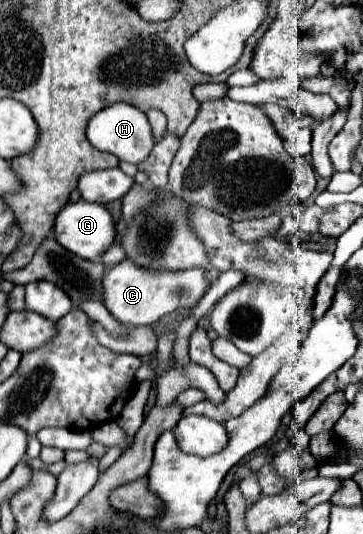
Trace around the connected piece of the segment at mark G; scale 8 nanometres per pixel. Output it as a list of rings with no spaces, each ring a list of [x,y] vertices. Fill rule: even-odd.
[[[79,200],[75,204],[69,202],[55,218],[55,238],[59,240],[59,244],[63,244],[63,248],[87,260],[99,260],[99,256],[115,242],[115,234],[117,232],[113,216],[103,204],[85,202],[85,200]]]

